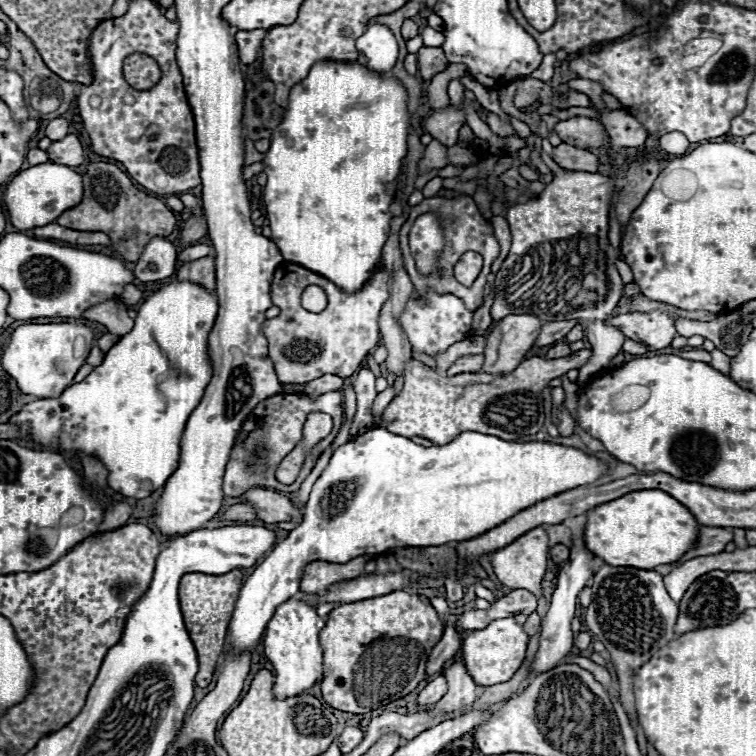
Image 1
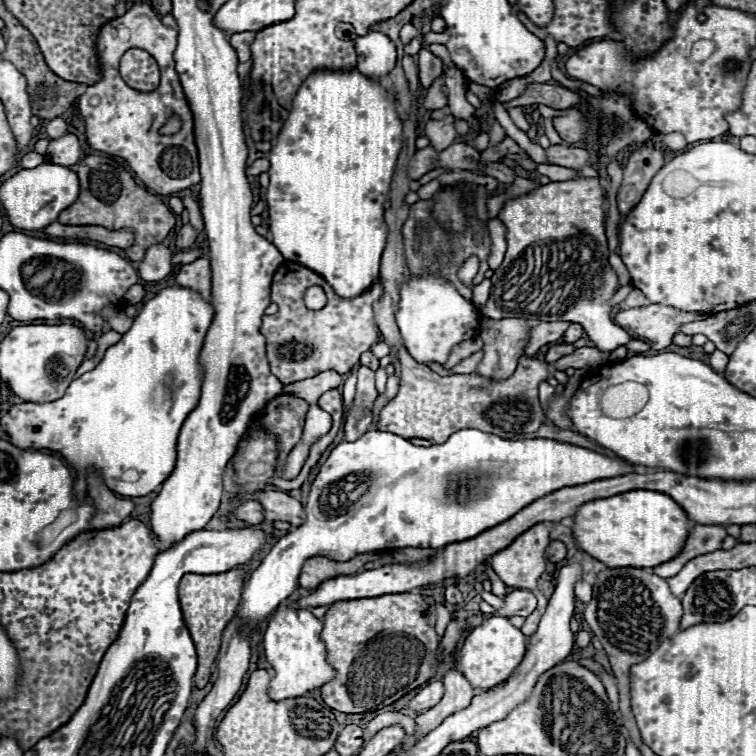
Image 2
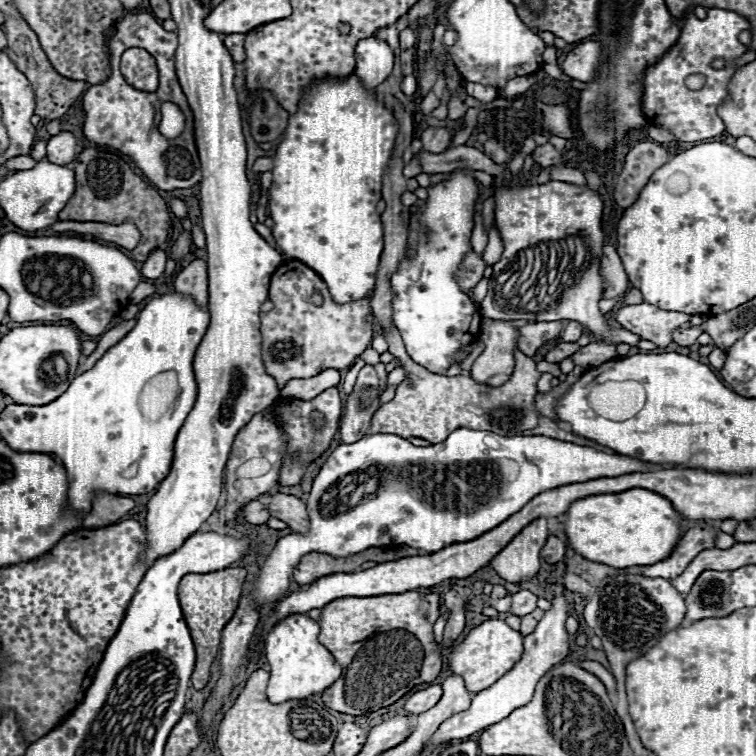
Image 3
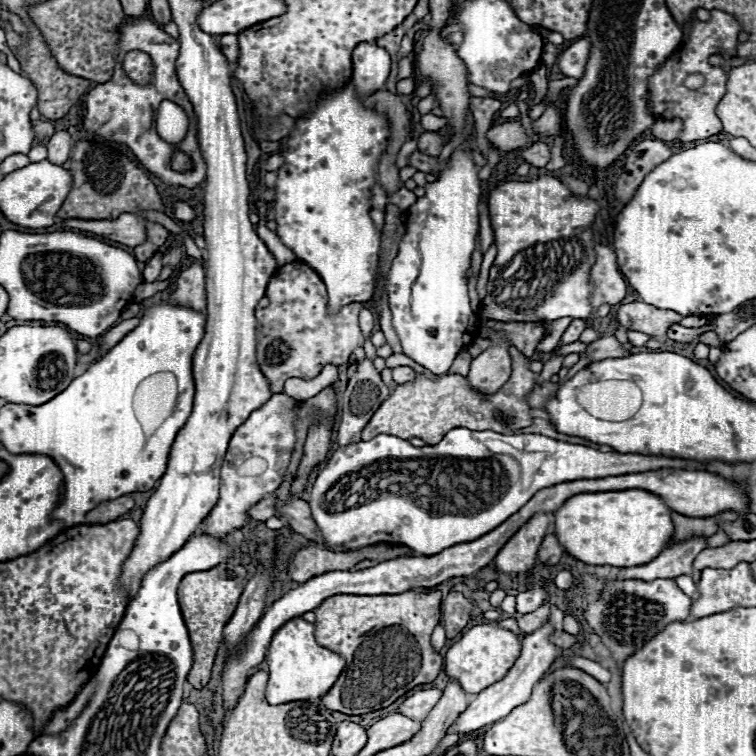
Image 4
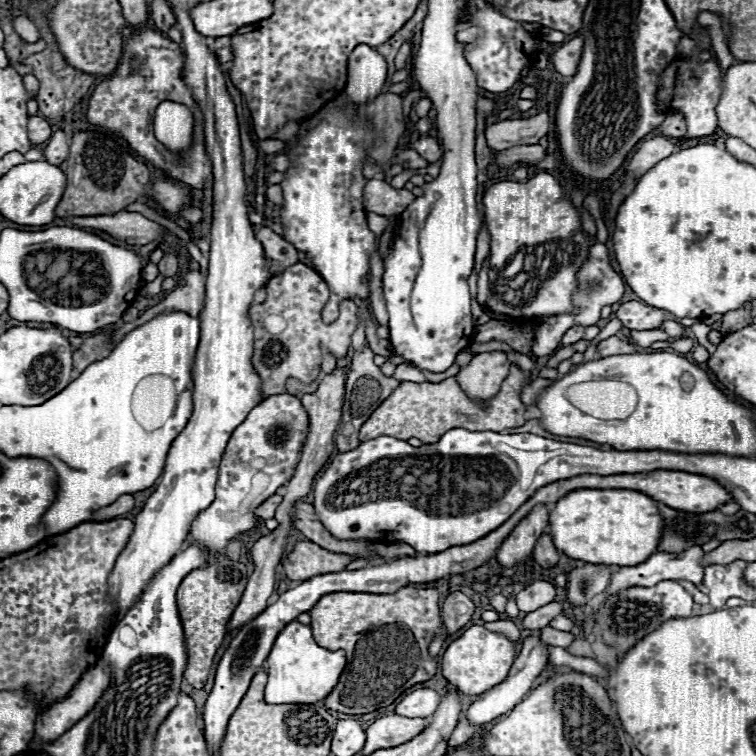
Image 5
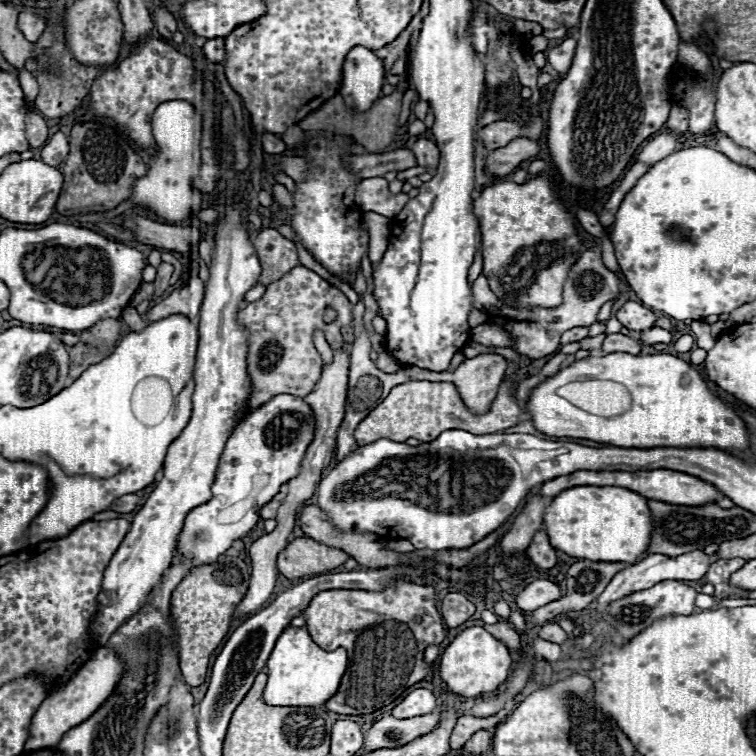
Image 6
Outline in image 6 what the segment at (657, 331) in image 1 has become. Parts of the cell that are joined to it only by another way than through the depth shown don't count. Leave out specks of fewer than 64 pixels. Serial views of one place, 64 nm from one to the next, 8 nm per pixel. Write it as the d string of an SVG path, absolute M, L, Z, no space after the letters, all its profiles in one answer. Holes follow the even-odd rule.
M628 300L624 306L616 312L616 318L626 326L628 330L648 330L656 322L656 314L650 308L644 308L640 302Z

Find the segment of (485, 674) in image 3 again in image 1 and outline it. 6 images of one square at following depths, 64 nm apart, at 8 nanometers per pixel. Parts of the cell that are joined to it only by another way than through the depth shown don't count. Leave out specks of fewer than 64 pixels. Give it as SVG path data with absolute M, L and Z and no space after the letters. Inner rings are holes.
M512 616L510 618L498 618L498 620L492 620L486 628L474 630L464 638L462 660L464 660L468 674L472 676L472 680L478 686L492 686L492 684L506 682L514 676L514 672L524 662L526 644L528 644L528 636L524 634L522 626L514 622Z

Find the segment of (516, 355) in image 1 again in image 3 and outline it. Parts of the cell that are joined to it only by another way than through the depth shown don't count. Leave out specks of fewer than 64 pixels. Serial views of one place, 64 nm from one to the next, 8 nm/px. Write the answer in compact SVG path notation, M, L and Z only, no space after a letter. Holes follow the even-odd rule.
M482 320L480 340L486 344L484 352L472 364L470 376L478 384L500 386L514 370L514 348L518 332L508 320Z

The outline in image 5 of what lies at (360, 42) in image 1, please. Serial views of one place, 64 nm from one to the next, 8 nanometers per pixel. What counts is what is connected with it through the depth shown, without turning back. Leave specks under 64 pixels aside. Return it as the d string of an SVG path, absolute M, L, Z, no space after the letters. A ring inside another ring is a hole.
M358 44L348 56L348 82L346 94L354 104L366 104L374 100L386 82L386 60L374 48Z

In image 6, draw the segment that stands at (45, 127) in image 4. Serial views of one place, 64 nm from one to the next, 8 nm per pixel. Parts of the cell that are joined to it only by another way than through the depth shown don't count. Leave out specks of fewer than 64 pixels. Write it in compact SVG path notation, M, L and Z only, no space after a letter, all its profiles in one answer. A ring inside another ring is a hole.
M28 112L26 116L26 138L30 148L40 148L48 140L46 120L38 112Z

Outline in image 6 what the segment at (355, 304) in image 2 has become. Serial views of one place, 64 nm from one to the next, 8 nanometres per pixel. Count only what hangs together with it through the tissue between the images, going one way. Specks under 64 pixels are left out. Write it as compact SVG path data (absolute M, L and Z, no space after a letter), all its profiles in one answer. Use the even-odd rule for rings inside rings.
M296 266L284 278L270 284L260 300L246 304L246 308L238 312L238 324L250 332L246 362L252 392L238 418L244 420L250 410L266 404L278 394L294 394L304 398L308 392L312 392L322 372L322 360L312 344L312 332L322 330L332 346L342 346L344 330L352 326L352 304L336 286L320 278L316 272ZM326 308L336 310L336 320L330 324L322 320Z

